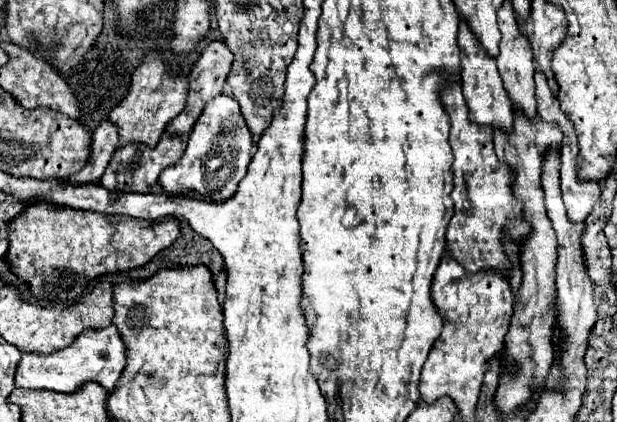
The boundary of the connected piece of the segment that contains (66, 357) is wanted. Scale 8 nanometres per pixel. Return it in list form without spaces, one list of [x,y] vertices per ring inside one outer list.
[[[108,325],[106,329],[84,329],[66,349],[58,349],[54,353],[22,353],[16,371],[16,387],[72,393],[86,381],[96,381],[112,391],[124,365],[126,345],[122,345],[122,337],[118,337],[118,329],[114,329],[114,325]]]

